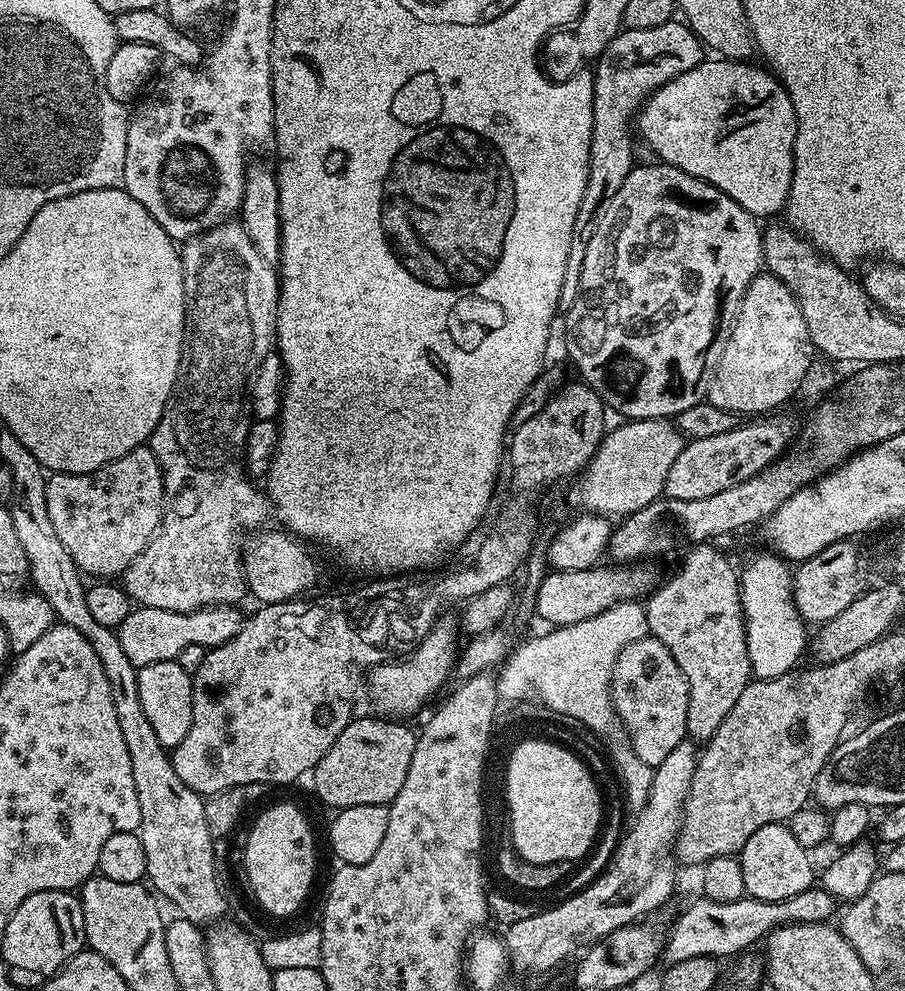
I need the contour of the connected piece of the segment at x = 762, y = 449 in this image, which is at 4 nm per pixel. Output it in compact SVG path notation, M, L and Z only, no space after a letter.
M756 418L753 424L741 423L735 428L726 430L724 434L714 434L714 438L698 438L688 440L682 454L674 458L674 466L670 466L670 474L666 474L664 496L669 500L693 500L694 498L710 498L710 494L719 494L722 490L730 490L738 482L746 482L754 474L768 468L780 456L784 455L790 444L790 435L779 424L776 418Z

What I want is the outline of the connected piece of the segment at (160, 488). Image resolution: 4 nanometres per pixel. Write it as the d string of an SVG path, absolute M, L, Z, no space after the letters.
M141 446L130 450L130 454L126 454L122 458L118 458L114 462L110 462L106 466L102 466L93 472L86 474L66 474L65 472L53 472L48 476L48 485L46 486L46 511L50 514L50 523L54 526L55 533L58 534L62 546L66 546L70 558L74 558L74 562L79 566L81 573L92 575L92 578L116 578L124 573L130 566L130 562L134 562L134 558L138 558L138 554L142 554L142 550L151 542L156 534L156 529L160 527L160 517L164 507L164 471L160 468L158 458L152 453L151 447Z

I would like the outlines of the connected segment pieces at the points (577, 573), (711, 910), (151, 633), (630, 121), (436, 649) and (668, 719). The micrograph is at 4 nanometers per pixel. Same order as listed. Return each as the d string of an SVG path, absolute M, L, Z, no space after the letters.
M633 562L608 566L612 568L593 566L586 570L549 571L534 597L536 616L544 619L548 626L565 628L567 624L594 618L594 614L602 614L602 610L623 600L639 601L658 584L656 572L650 565L648 562Z
M819 886L807 888L802 890L802 894L794 894L794 898L778 902L751 898L734 902L699 899L673 922L672 929L667 929L662 956L668 964L677 964L684 962L686 958L698 956L735 957L751 949L748 948L751 944L759 945L773 928L781 924L823 924L831 921L831 916L835 917L838 912L838 901L825 888Z
M133 607L132 613L118 629L122 650L137 670L154 662L175 660L186 646L202 646L205 650L217 648L217 640L208 640L208 630L200 630L200 608L193 612L175 612L157 608Z
M676 18L667 20L662 26L650 26L650 30L624 28L608 43L606 50L594 62L592 72L594 126L590 142L586 194L582 194L577 225L584 226L588 223L591 225L597 219L605 201L632 173L634 117L640 105L667 80L672 80L678 74L698 66L704 59L706 59L704 45L692 33L687 23Z
M437 626L428 636L419 641L416 652L416 672L407 672L404 668L380 668L376 666L367 673L366 684L372 687L372 700L376 703L377 713L388 718L408 718L412 716L445 682L447 676L453 675L458 659L455 627Z
M651 634L638 642L630 642L630 646L620 651L614 662L610 691L612 708L628 747L642 758L642 762L658 765L674 746L685 743L688 736L688 683L682 670L678 670L678 662L674 662L674 654Z

